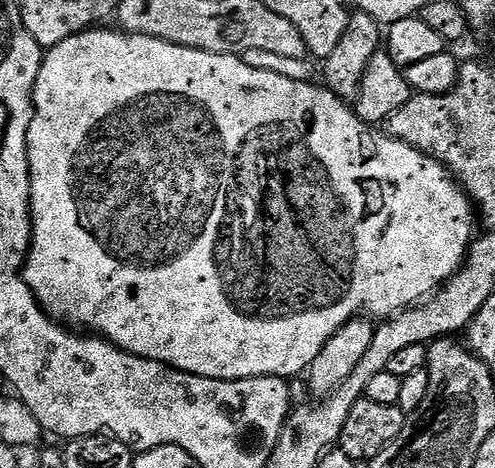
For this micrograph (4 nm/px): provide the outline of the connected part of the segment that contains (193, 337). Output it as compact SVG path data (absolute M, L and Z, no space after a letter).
M90 28L82 34L71 36L59 44L48 47L44 51L37 83L33 89L33 119L27 132L27 156L29 157L29 179L31 180L31 196L29 197L29 212L33 215L33 240L29 243L29 253L25 259L25 282L33 289L33 295L41 303L41 309L50 318L69 328L80 328L93 336L100 336L113 346L126 350L147 360L162 362L164 366L174 366L195 376L204 378L221 378L231 380L236 378L283 378L292 379L292 374L304 375L310 364L323 352L323 344L339 332L354 318L365 315L373 320L392 318L411 306L418 305L422 300L441 289L465 262L465 255L473 243L475 231L479 222L475 217L475 207L469 201L469 195L457 185L454 177L442 162L435 161L431 156L420 154L405 142L391 138L380 129L369 126L356 109L347 104L346 99L335 97L332 92L321 84L313 82L296 82L287 80L287 76L275 76L275 72L259 72L255 68L247 68L247 64L236 54L212 54L186 46L176 46L167 40L159 40L142 34L126 34L105 28Z

